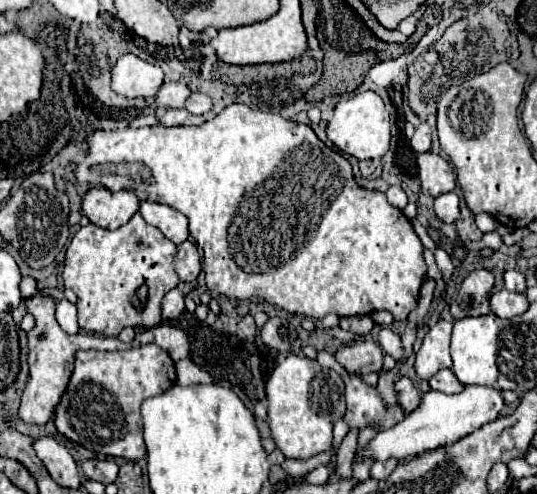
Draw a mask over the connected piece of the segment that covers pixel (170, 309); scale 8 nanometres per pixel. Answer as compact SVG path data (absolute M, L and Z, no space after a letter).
M172 289L162 299L162 317L164 319L178 319L184 311L184 295L178 289Z

